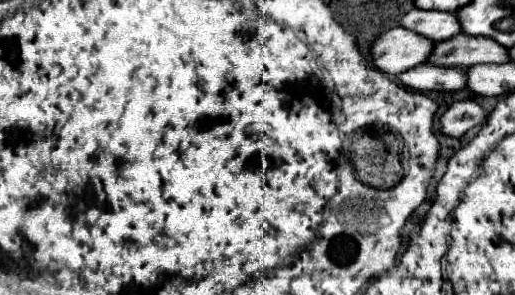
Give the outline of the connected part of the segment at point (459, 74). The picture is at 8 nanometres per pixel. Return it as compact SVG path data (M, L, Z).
M420 64L396 76L400 84L416 92L454 92L464 88L464 70L462 68L440 68L432 64Z

